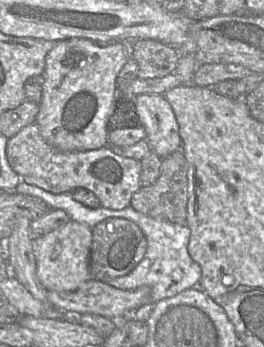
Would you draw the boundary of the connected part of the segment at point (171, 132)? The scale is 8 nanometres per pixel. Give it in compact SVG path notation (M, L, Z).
M141 94L133 102L151 151L163 159L182 148L174 111L164 95Z

